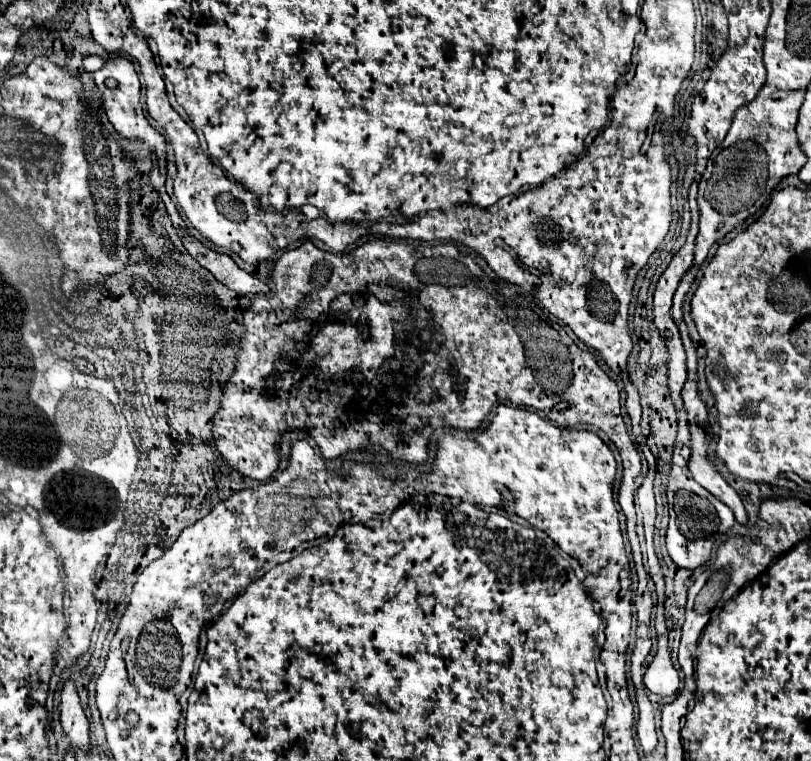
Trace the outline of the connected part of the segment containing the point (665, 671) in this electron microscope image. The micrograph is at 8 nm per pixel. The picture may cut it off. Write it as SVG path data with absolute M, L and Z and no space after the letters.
M660 608L656 612L656 630L658 630L658 648L656 648L654 660L650 662L650 666L646 670L644 684L652 694L670 698L678 692L680 676L672 664L670 650L668 650L668 630L666 630L666 622L664 622L664 608Z

